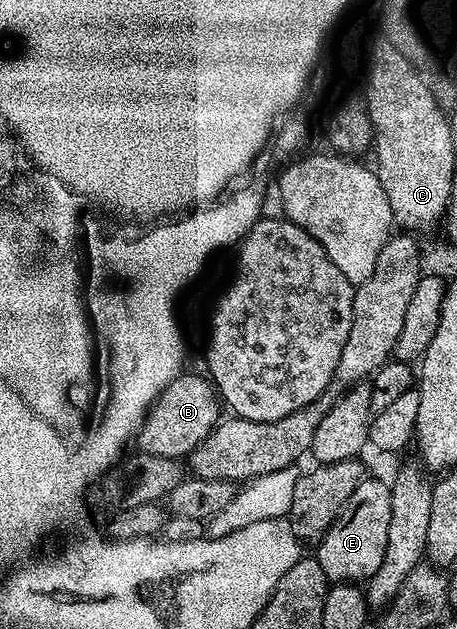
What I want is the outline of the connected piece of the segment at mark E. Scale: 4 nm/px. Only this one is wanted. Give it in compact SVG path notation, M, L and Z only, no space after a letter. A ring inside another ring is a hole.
M365 477L347 506L333 521L323 538L318 540L317 558L325 577L332 583L362 584L371 578L385 558L385 541L389 541L389 517L391 516L391 489L379 479Z

